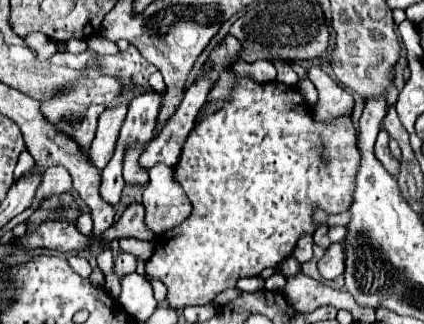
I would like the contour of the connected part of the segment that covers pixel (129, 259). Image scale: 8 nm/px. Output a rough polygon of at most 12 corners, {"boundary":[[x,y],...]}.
{"boundary":[[129,253],[115,259],[117,275],[137,271],[145,275],[143,261],[137,261]]}

